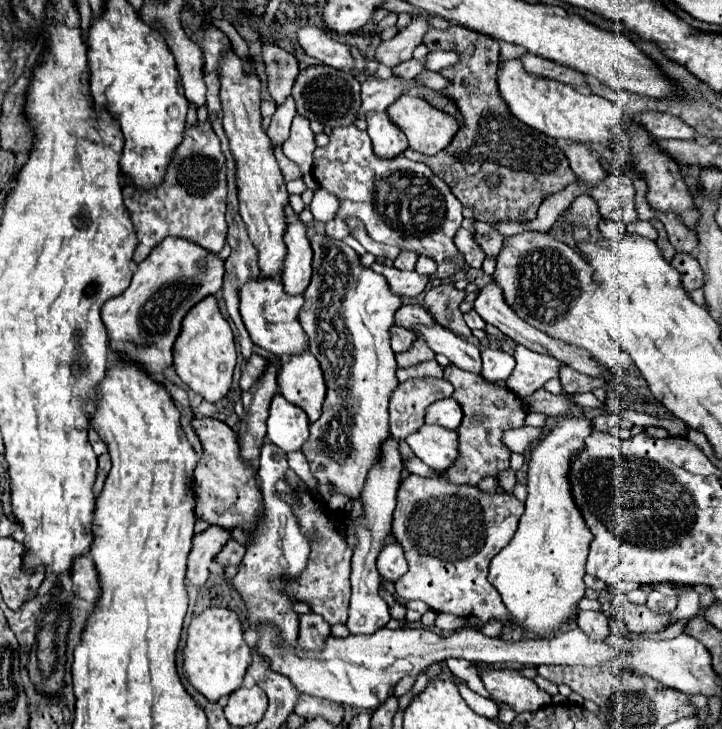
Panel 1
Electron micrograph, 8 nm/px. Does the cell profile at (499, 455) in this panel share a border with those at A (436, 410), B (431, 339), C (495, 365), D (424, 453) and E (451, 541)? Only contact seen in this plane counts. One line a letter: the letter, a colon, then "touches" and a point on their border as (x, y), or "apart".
A: touches (461, 411)
B: touches (464, 369)
C: touches (485, 380)
D: touches (458, 450)
E: touches (459, 483)

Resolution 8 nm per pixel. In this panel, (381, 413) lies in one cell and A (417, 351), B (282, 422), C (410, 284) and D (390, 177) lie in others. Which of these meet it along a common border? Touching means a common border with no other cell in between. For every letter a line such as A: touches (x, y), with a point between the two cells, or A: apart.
A: touches (395, 360)
B: touches (307, 438)
C: touches (387, 282)
D: touches (331, 236)

